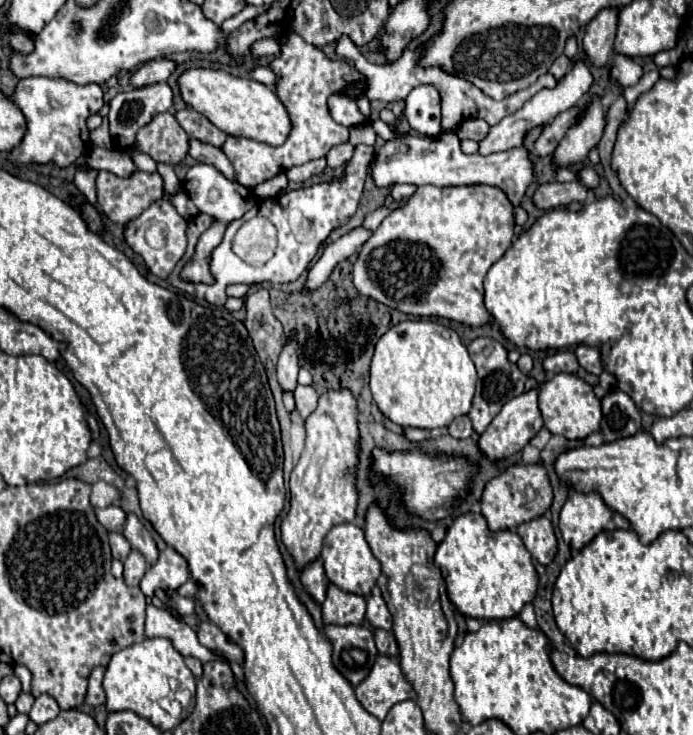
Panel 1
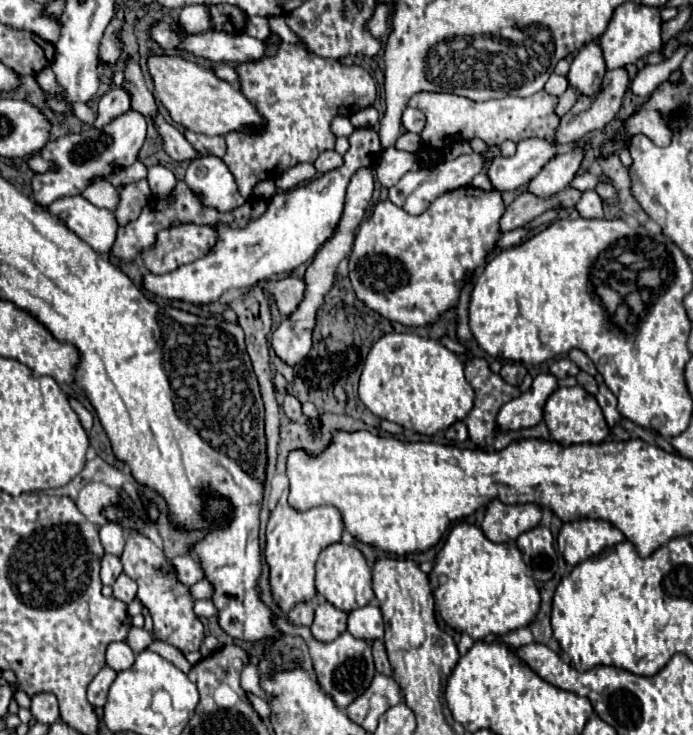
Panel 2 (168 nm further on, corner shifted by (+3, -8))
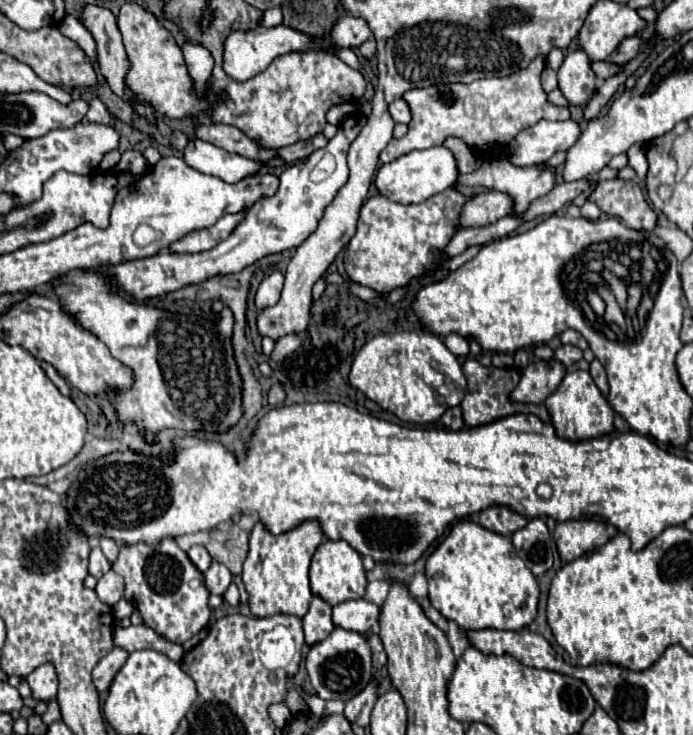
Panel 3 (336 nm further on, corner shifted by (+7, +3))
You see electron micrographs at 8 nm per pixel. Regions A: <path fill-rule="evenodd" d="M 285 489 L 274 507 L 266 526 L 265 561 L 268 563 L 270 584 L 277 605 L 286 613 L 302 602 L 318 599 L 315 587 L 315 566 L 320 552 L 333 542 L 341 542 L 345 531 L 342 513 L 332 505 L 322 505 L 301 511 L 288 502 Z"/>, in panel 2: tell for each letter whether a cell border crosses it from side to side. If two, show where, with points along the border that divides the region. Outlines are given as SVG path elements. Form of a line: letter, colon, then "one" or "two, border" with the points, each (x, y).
A: one

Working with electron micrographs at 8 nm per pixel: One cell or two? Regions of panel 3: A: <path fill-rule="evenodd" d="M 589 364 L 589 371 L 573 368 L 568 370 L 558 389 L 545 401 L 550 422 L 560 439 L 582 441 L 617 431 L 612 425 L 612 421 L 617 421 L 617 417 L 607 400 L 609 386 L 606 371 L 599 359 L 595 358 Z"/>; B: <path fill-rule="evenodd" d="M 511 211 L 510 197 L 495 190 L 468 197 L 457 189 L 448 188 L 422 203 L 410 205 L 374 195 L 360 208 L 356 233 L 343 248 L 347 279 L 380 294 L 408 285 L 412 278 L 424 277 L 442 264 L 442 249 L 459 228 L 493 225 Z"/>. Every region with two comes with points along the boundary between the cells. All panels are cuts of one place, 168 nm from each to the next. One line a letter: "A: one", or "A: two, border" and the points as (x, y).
A: two, border (589, 371), (593, 382), (606, 396)
B: two, border (470, 197), (459, 210), (457, 217), (459, 227)

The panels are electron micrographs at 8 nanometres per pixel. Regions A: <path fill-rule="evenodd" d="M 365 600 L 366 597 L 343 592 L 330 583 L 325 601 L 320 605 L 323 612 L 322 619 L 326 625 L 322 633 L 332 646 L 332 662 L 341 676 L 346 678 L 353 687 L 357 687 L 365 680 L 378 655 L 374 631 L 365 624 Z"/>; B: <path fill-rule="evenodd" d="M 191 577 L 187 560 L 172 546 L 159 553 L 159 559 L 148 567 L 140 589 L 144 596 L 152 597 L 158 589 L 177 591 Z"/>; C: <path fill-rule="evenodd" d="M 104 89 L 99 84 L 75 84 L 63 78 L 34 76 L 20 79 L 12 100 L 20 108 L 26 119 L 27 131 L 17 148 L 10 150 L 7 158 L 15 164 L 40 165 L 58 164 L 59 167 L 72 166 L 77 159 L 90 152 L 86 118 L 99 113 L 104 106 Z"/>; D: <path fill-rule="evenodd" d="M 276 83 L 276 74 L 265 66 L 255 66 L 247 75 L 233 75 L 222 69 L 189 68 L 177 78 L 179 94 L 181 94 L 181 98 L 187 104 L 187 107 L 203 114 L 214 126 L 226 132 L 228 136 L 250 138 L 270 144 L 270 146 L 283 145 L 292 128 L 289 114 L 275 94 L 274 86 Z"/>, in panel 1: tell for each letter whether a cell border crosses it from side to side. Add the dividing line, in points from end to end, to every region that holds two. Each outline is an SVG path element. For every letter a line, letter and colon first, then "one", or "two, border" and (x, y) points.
A: two, border (364, 624), (345, 624), (326, 625)
B: one
C: one
D: two, border (247, 76), (260, 81), (273, 89)

